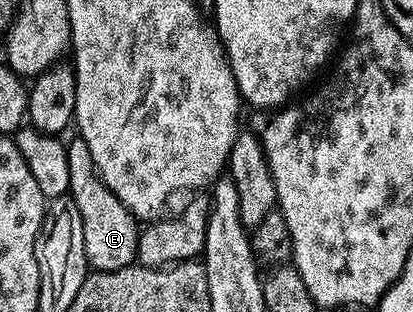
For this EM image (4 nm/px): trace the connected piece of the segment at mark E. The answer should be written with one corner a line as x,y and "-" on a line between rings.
78,136
66,143
69,166
69,197
77,204
77,212
81,212
81,232
85,244
85,256
88,267
92,271
104,270
113,272
132,265
137,259
140,223
109,192
109,188
100,180
93,164
93,155
85,140

